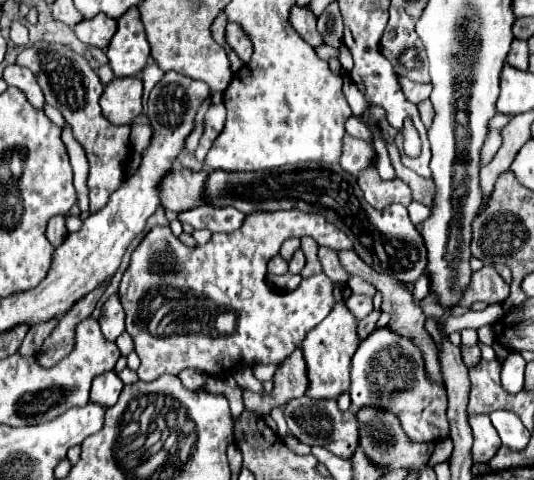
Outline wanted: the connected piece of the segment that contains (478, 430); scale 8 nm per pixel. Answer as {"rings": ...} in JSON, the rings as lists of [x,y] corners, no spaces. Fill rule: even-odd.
{"rings":[[[485,414],[469,418],[469,426],[471,426],[473,438],[475,438],[473,448],[471,448],[471,458],[477,464],[485,464],[495,456],[495,452],[501,446],[497,430],[493,428],[491,420]]]}

